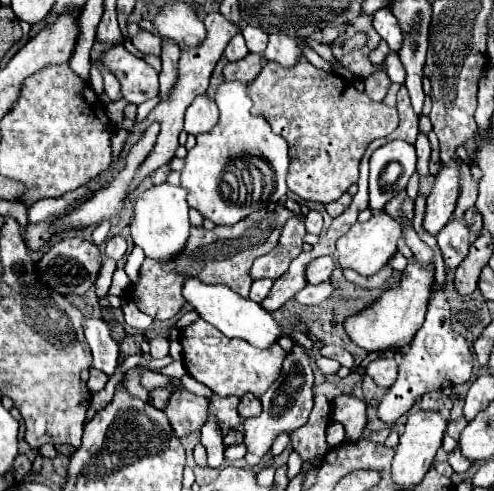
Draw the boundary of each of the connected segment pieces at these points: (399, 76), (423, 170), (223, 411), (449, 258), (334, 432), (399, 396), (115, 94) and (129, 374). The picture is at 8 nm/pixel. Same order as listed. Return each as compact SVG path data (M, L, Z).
M390 53L388 57L386 57L386 73L388 73L388 77L390 77L390 81L392 83L404 83L404 79L406 79L406 69L404 69L404 65L402 65L402 61L398 59L398 55L396 53Z
M420 135L420 139L416 139L416 153L418 153L418 173L420 173L420 177L426 177L430 149L428 149L428 139L424 139L422 135Z
M212 395L208 405L208 415L214 415L220 429L238 429L240 415L238 415L238 397L218 397Z
M452 219L452 221L448 221L448 225L438 233L436 241L438 241L438 247L440 247L440 251L442 251L446 271L452 271L452 269L456 269L456 267L464 261L464 257L468 255L470 231L468 231L468 227L462 223L462 219Z
M330 423L328 425L328 445L330 447L338 447L338 445L342 445L346 441L346 437L344 437L344 427L340 425L340 423Z
M432 283L430 297L428 297L426 321L424 321L422 329L416 333L408 351L404 351L404 355L402 355L396 383L386 391L386 395L382 397L382 401L378 405L378 419L382 423L388 423L388 425L396 423L404 413L408 413L414 407L414 403L424 393L430 393L430 391L436 391L442 387L450 387L450 385L460 385L470 379L472 353L470 353L466 339L460 337L452 329L450 319L452 319L452 313L450 313L450 305L448 305L444 287L436 287L436 283Z
M96 61L96 65L98 65L98 69L102 71L102 77L104 77L104 91L108 93L108 97L110 97L110 99L118 101L118 99L122 97L122 93L120 93L120 83L118 83L118 81L116 81L116 77L114 77L110 71L106 71L98 61Z
M134 367L134 369L128 369L128 371L126 371L124 385L126 385L126 389L130 391L130 395L140 397L142 401L148 401L148 391L142 389L142 385L140 385L140 373L138 373L138 369L140 369L140 367Z

